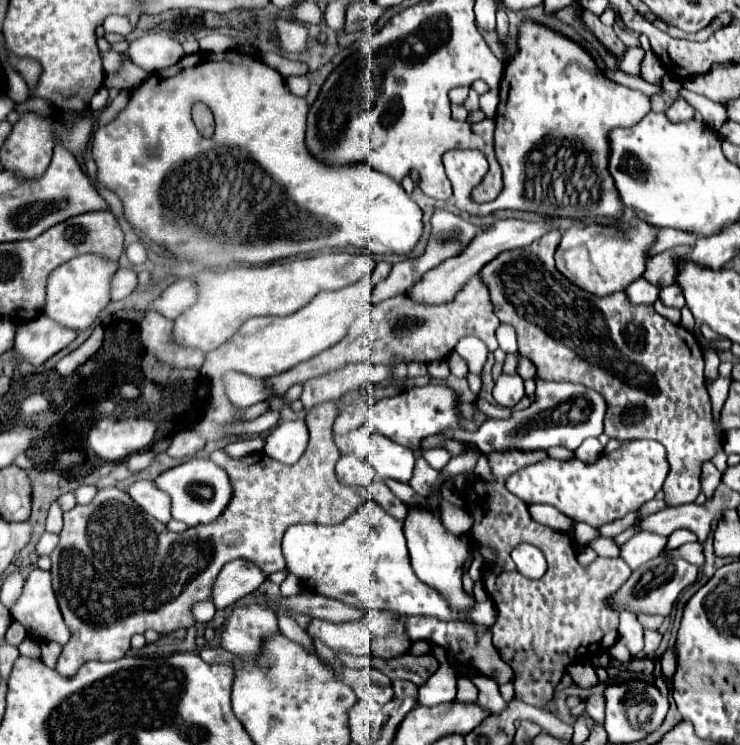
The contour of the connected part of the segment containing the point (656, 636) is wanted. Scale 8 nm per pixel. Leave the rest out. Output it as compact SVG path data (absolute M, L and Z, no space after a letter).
M645 630L645 648L643 648L643 652L647 656L653 656L655 650L659 648L659 644L661 644L661 632L657 632L657 630Z

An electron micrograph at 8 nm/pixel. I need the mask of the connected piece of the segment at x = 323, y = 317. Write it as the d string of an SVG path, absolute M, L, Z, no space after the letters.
M363 278L341 290L319 292L307 306L287 318L251 318L227 344L223 344L223 348L217 348L215 352L207 354L201 372L207 376L223 376L229 370L237 370L257 378L269 378L287 372L295 364L305 362L343 340L359 308L371 302L371 290L371 280Z

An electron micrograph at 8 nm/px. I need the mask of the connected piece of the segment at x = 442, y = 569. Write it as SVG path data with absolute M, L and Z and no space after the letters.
M411 508L405 520L405 536L407 536L407 546L409 546L415 576L429 588L437 590L447 600L451 610L467 614L477 604L477 600L471 594L467 594L461 584L461 572L463 572L463 564L469 558L469 546L459 536L449 534L445 526L433 516L431 510L419 512L417 508Z

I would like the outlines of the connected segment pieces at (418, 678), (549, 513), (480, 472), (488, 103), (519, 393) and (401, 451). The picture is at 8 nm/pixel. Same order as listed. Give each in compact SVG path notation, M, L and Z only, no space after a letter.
M403 654L391 660L381 660L381 658L371 658L367 656L367 664L379 668L385 676L391 680L409 680L415 686L421 686L429 680L429 676L439 668L439 662L433 654Z
M531 504L529 506L529 514L535 522L539 524L547 524L555 530L573 530L573 520L565 514L561 514L559 510L555 510L553 506L543 506L543 504Z
M481 454L481 456L479 456L479 460L477 460L475 476L477 476L477 478L481 478L481 480L485 480L485 482L495 480L495 476L493 476L493 472L491 472L491 468L489 468L489 462L487 462L487 456L485 456L485 454Z
M491 89L480 96L479 106L487 118L492 118L495 116L499 102L499 91Z
M501 374L499 380L495 382L493 398L497 400L497 404L513 408L523 396L525 396L523 380L517 374Z
M363 424L345 436L353 454L367 460L375 474L383 480L397 480L409 484L415 468L415 454L411 448L401 446L387 436L379 436L371 424Z

